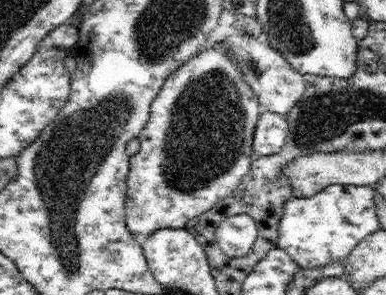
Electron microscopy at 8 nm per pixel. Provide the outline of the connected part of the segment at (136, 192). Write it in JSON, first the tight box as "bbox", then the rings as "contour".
{"bbox":[124,43,261,238],"contour":[[[220,43],[203,48],[171,73],[150,105],[149,121],[137,137],[140,149],[129,159],[124,203],[129,232],[149,238],[158,229],[181,229],[189,220],[233,195],[251,167],[253,133],[261,112],[259,107],[257,96],[243,80],[235,58]]]}

